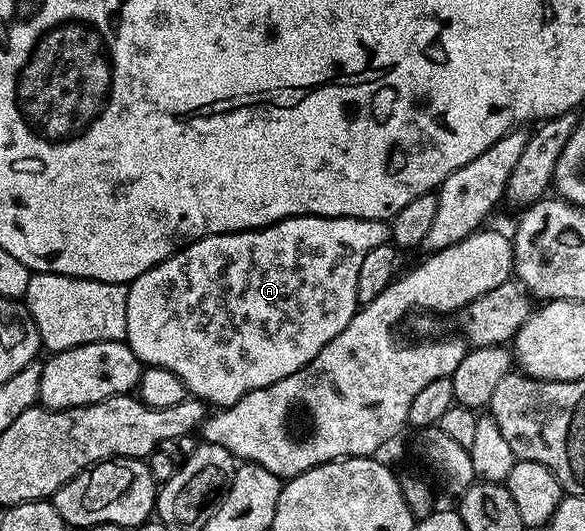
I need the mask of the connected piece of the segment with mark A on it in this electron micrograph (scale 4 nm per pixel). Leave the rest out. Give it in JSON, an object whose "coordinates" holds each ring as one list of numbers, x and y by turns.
{"coordinates":[[294,215,292,219,283,219,280,223,272,223,269,227,260,227,253,231,235,231,232,235,210,235,188,243,175,255,161,261,153,269,141,273,128,286,128,331,125,342,131,348,140,363,148,367,164,367,169,373,177,373,181,381,194,398,202,399,216,408,231,407,241,397,251,391,273,385,293,373,297,373,305,365,349,325,360,306,357,297,357,276,361,274,361,265,365,261,365,253,369,249,380,247,391,237,390,226,381,219,326,219,323,215]]}

